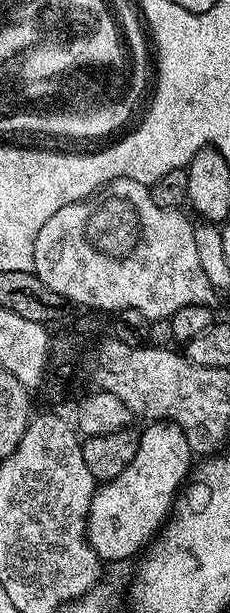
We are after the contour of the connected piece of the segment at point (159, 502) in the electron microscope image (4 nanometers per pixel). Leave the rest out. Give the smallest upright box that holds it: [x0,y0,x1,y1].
[87,420,193,562]

